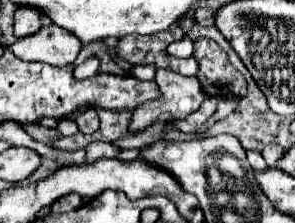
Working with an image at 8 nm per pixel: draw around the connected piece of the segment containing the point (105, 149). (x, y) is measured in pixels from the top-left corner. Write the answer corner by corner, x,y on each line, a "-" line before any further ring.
93,141
85,147
87,151
87,163
93,163
101,157
117,157
123,149
117,147
115,143
105,143
105,141

